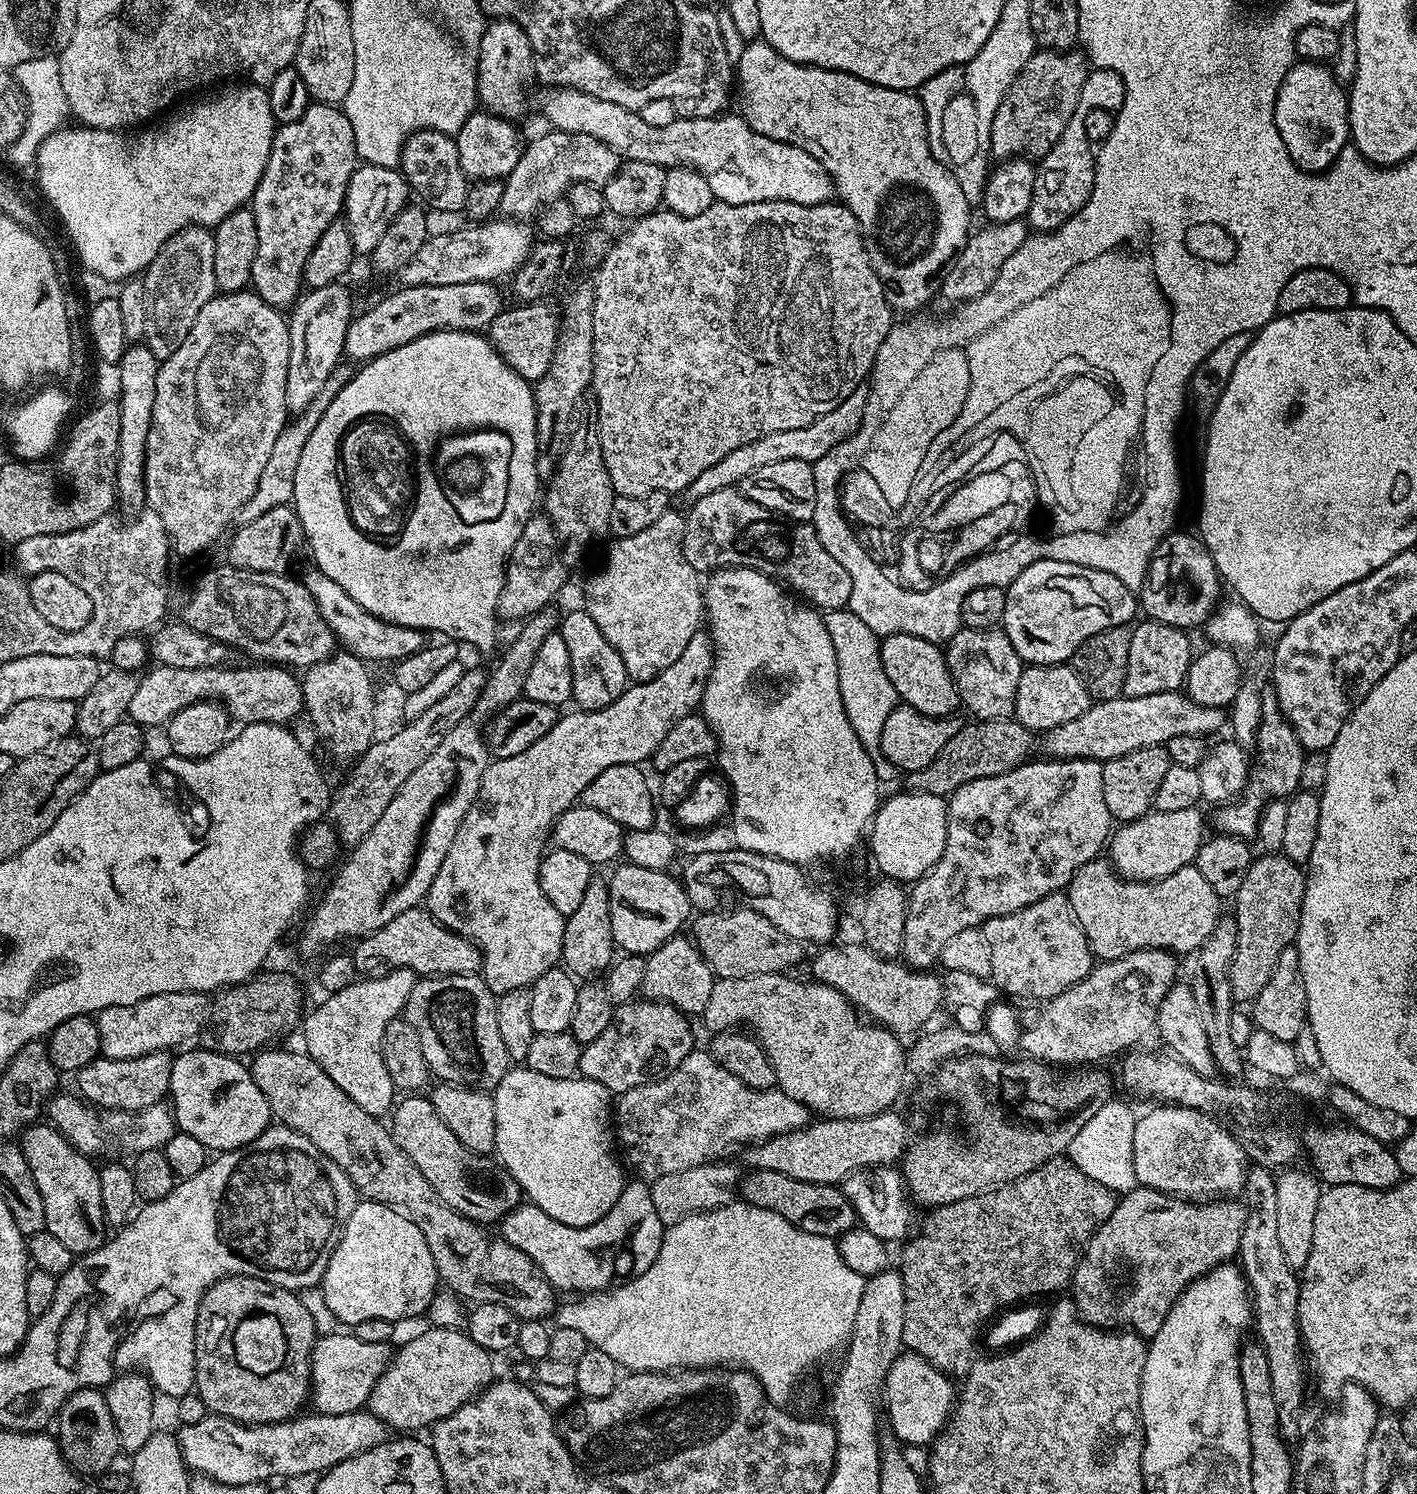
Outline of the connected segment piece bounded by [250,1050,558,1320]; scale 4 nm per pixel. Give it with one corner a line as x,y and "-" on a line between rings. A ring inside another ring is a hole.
261,1050
251,1057
250,1067
252,1069
252,1077
254,1082
258,1082
258,1090
262,1090
262,1094
266,1094
266,1102
270,1102
270,1110
273,1117
281,1125
293,1128
294,1131
302,1133
306,1138
310,1138
310,1142
314,1142
314,1146
318,1146
318,1150
322,1150
322,1154
326,1154
337,1166
344,1171
350,1178
350,1182
356,1187
357,1193
365,1200
373,1200
382,1206
390,1206
394,1210
398,1210
398,1214
402,1214
402,1218
410,1218
410,1222
414,1222
414,1226
418,1226
418,1230
422,1230
422,1238
426,1238
426,1246
430,1246
430,1254
434,1257
434,1266
436,1267
436,1275
439,1283
443,1285
449,1293
455,1294
461,1301
472,1300
473,1305
478,1304
501,1304
511,1310
514,1315
519,1316
521,1320
544,1320
551,1317
558,1307
557,1289
547,1280
542,1273
536,1269
535,1262
526,1254
522,1254
522,1250
518,1250
514,1246
510,1246
510,1242
504,1240
503,1235
487,1232
483,1223
468,1219
460,1212
455,1212
451,1206
440,1198
434,1190
434,1186
430,1186
430,1182
426,1178
426,1174
422,1174
422,1170
418,1170
418,1166
403,1152
396,1140
393,1138
391,1131
387,1127
384,1128
379,1124
377,1117
369,1112
367,1108
358,1106
358,1102
354,1102
354,1098
350,1098
346,1094
346,1090
342,1090
342,1086
338,1086
338,1082
334,1078
330,1078
327,1067
325,1065
314,1062
311,1056
300,1052
268,1052
272,1050

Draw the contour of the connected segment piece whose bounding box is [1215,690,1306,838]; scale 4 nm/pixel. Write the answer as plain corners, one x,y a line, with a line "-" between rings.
1265,691
1261,698
1261,706
1261,722
1254,745
1254,767
1251,769
1249,782
1239,799
1219,805
1215,809
1215,831
1226,836
1255,837
1265,805
1273,798
1291,797
1300,788
1306,749
1301,746
1298,734
1294,734
1290,722
1282,714
1275,692

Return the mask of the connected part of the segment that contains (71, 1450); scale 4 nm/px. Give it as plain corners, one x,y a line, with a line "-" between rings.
80,1388
70,1394
58,1413
59,1424
60,1453
64,1455
64,1461
72,1471
81,1477
96,1476
99,1472
106,1471
115,1462
116,1455
121,1455
120,1435
114,1426
114,1418
110,1418
110,1406
101,1389

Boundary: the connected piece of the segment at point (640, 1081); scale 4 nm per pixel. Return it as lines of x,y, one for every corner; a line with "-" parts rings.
637,998
621,1004
613,1011
610,1026
606,1026
606,1030
602,1030
602,1034
598,1034
594,1042
583,1045
579,1075
586,1080
602,1082
602,1086
606,1086
613,1094
661,1080
663,1076
669,1076
674,1070
678,1070
678,1066
694,1051
692,1024
693,1021
672,1004
661,1004
658,1000

